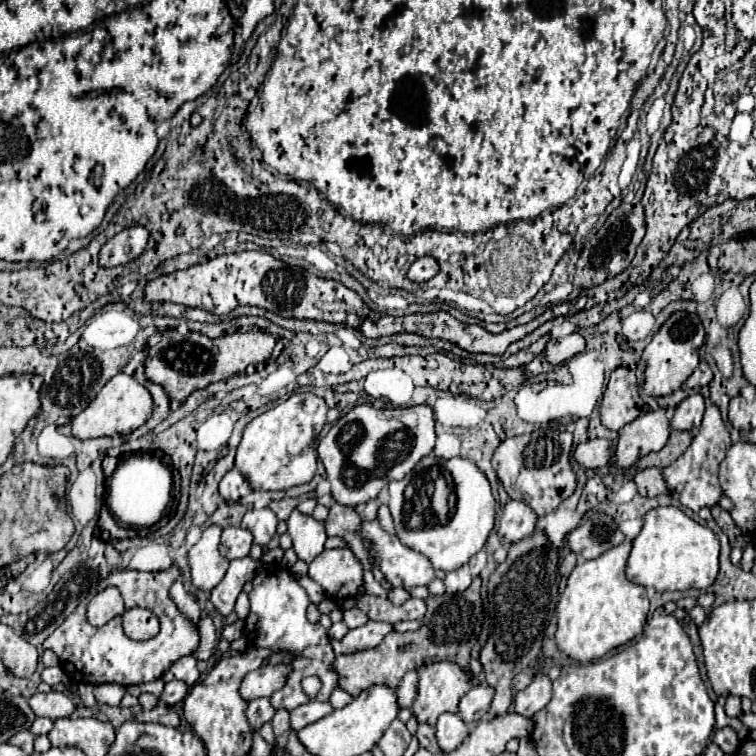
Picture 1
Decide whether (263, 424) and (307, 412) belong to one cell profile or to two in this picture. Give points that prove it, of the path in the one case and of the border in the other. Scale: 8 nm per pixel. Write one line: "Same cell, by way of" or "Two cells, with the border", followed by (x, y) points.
Same cell, by way of (286, 410)

